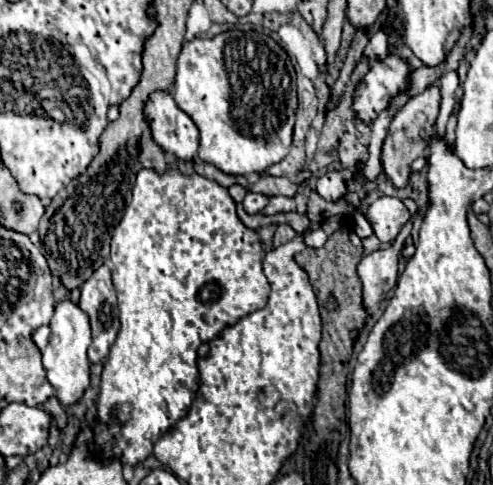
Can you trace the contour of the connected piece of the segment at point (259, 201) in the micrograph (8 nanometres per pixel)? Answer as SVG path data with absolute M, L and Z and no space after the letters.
M249 192L243 200L243 208L247 214L259 214L265 208L265 204L267 204L267 198L261 194L253 194L253 192Z

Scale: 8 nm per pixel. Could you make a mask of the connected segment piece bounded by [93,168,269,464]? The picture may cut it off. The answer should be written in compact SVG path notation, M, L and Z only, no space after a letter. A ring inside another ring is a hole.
M167 168L163 174L155 174L155 170L137 174L133 200L111 240L113 286L119 300L121 328L103 366L93 450L103 458L117 456L123 464L139 464L153 452L155 442L187 414L199 388L195 362L201 342L213 340L225 326L233 326L267 304L269 282L263 274L261 258L259 236L241 224L227 188L199 174L183 176L175 168ZM111 410L117 414L119 426L109 424Z

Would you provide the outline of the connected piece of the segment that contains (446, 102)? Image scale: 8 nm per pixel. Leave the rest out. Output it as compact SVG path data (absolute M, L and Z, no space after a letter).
M447 72L441 76L441 96L443 96L443 102L441 102L441 112L439 112L439 118L437 118L437 124L435 124L435 138L439 140L445 132L445 124L455 108L455 92L459 88L459 78L455 72Z

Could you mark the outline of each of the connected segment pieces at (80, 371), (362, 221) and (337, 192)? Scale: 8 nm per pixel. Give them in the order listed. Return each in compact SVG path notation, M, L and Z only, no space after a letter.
M63 298L55 306L55 314L49 328L51 328L49 344L43 350L43 366L47 370L47 380L57 390L57 398L61 400L61 404L75 404L89 386L89 358L87 358L87 348L91 344L89 318L75 302Z
M356 211L352 221L353 231L361 238L367 238L374 232L364 215L360 211Z
M329 170L323 176L319 176L317 180L317 194L323 196L325 200L337 200L341 196L347 194L349 186L347 186L347 178L351 176L351 170Z

